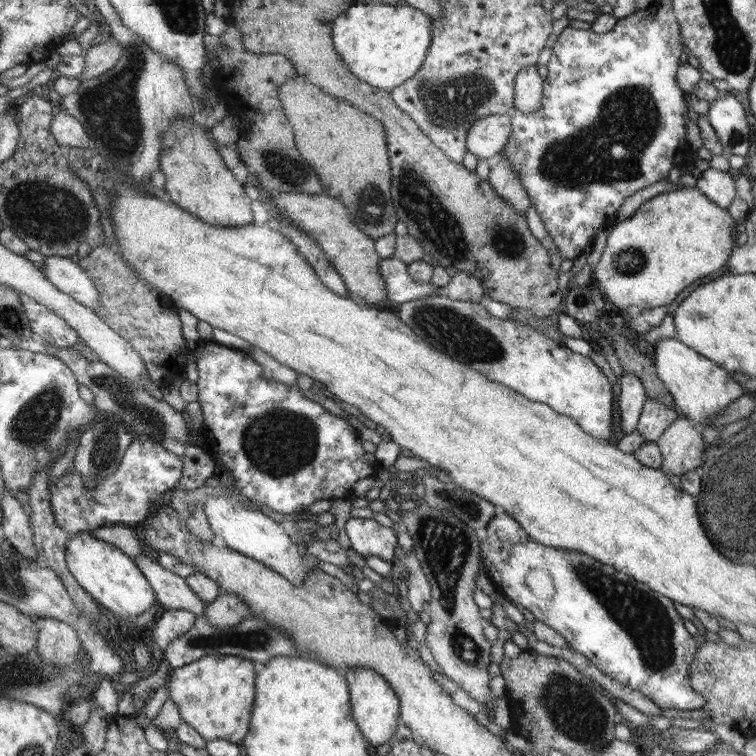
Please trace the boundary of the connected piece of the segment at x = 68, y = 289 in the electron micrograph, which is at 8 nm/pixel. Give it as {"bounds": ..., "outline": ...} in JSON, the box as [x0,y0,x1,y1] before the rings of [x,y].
{"bounds":[44,255,100,311],"outline":[[[48,255],[44,260],[44,277],[62,293],[93,311],[100,306],[100,295],[94,281],[71,258]]]}

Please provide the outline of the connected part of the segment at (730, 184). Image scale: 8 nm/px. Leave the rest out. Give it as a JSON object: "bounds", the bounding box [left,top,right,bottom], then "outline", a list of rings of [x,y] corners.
{"bounds":[696,167,736,208],"outline":[[[709,167],[697,179],[696,187],[722,208],[728,208],[736,196],[734,180],[736,173]]]}

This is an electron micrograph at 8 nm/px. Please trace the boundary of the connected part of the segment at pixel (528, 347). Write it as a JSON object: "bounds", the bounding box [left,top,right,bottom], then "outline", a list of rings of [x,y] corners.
{"bounds":[392,295,612,440],"outline":[[[438,295],[410,300],[392,308],[422,340],[428,340],[457,362],[530,400],[550,405],[558,413],[577,421],[598,440],[612,438],[612,384],[590,356],[573,352],[544,332],[520,325],[516,320],[498,318],[479,303]]]}

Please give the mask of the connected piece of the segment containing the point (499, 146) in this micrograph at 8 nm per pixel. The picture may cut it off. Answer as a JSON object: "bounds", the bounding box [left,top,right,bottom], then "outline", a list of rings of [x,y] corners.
{"bounds":[468,115,512,161],"outline":[[[490,115],[477,120],[469,127],[468,151],[479,159],[493,161],[504,152],[512,130],[511,117],[506,115]]]}

